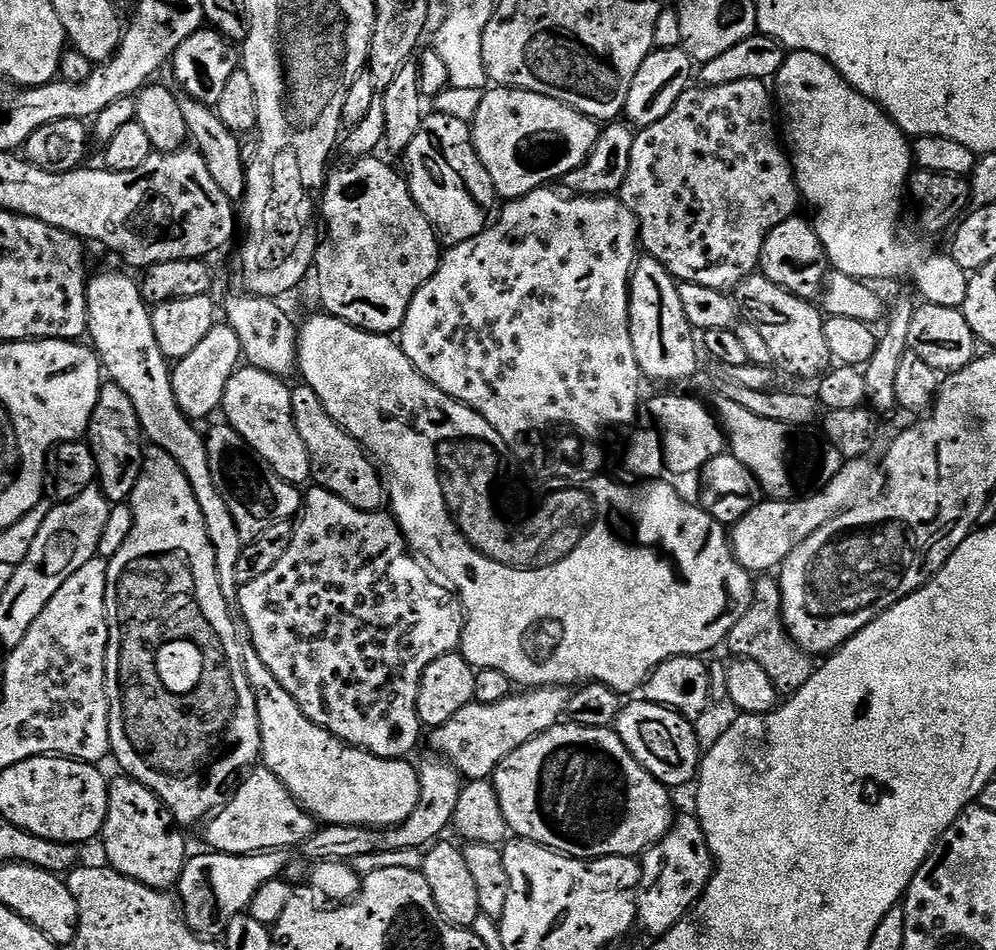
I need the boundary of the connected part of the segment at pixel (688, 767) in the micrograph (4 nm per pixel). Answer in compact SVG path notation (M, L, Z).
M637 698L633 704L625 703L621 707L614 730L622 738L632 757L665 788L671 790L697 779L702 751L693 721L685 716L680 716L669 708L651 704L643 698Z

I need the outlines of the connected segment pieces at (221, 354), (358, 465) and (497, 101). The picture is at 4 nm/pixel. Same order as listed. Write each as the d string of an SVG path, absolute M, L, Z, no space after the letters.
M213 326L210 334L206 334L206 338L186 354L186 358L175 361L172 368L172 389L182 414L193 422L201 422L215 412L217 415L224 403L226 386L241 364L238 334L227 326Z
M306 386L292 388L292 409L294 410L294 426L298 426L298 434L302 434L302 442L306 442L306 450L310 454L310 480L315 487L330 490L330 494L338 494L342 502L350 502L363 512L379 512L386 504L386 485L374 463L373 457L359 444L341 424L334 422L330 414L326 414L326 406Z
M499 86L485 91L480 98L476 117L471 117L470 120L472 145L476 147L482 166L486 166L486 174L490 174L494 182L497 197L505 201L521 200L522 197L529 196L535 188L543 188L556 182L552 180L560 180L563 176L564 179L571 177L574 169L582 167L588 161L592 147L596 145L597 121L583 116L578 110L554 98L546 98L542 94L533 92L523 92L517 88Z

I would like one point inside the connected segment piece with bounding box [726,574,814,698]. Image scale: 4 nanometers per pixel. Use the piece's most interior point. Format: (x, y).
(759, 635)

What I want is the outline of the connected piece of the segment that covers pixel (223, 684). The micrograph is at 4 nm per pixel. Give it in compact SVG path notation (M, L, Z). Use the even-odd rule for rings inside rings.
M152 446L144 453L144 465L138 486L134 486L130 497L130 507L134 514L134 526L130 530L130 538L107 561L105 592L106 592L106 626L108 627L108 645L106 646L106 698L110 710L110 742L111 755L121 764L123 771L133 780L142 782L160 799L177 825L196 824L207 821L209 817L220 811L232 801L232 795L240 789L245 776L257 767L260 754L260 723L256 710L256 699L252 693L250 682L246 678L244 659L242 658L242 640L236 637L236 624L228 613L229 597L225 596L220 586L220 575L216 572L216 555L208 538L206 522L202 518L202 510L198 506L198 498L194 498L194 490L190 490L190 482L186 482L186 474L182 474L182 466L166 454L166 450Z

